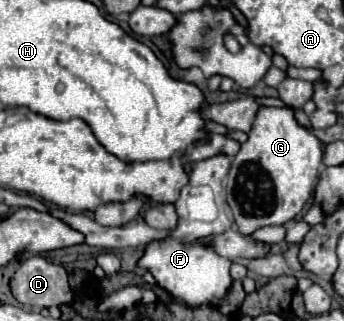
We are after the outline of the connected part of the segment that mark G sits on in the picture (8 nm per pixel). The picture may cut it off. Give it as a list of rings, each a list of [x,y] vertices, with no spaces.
[[[260,107],[248,141],[232,159],[226,179],[226,201],[238,231],[252,235],[260,227],[292,221],[310,201],[320,165],[320,141],[296,123],[290,107]]]

